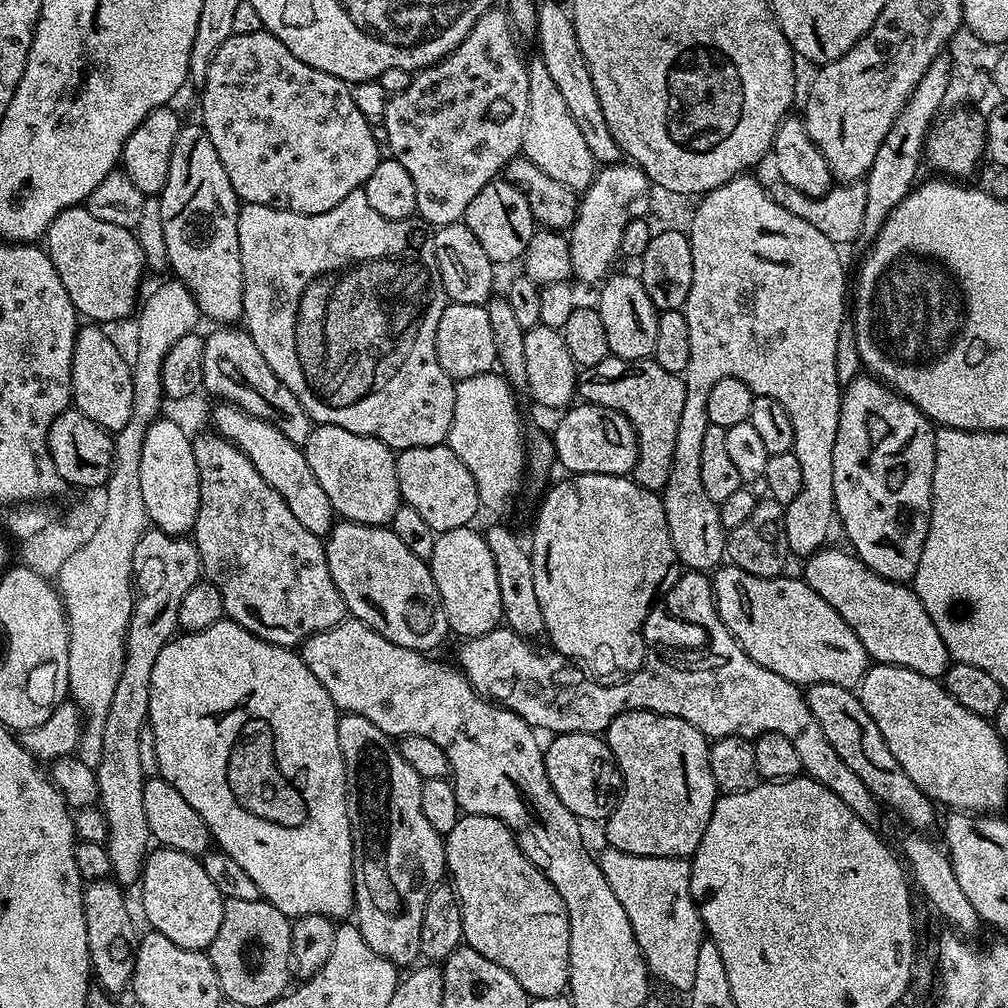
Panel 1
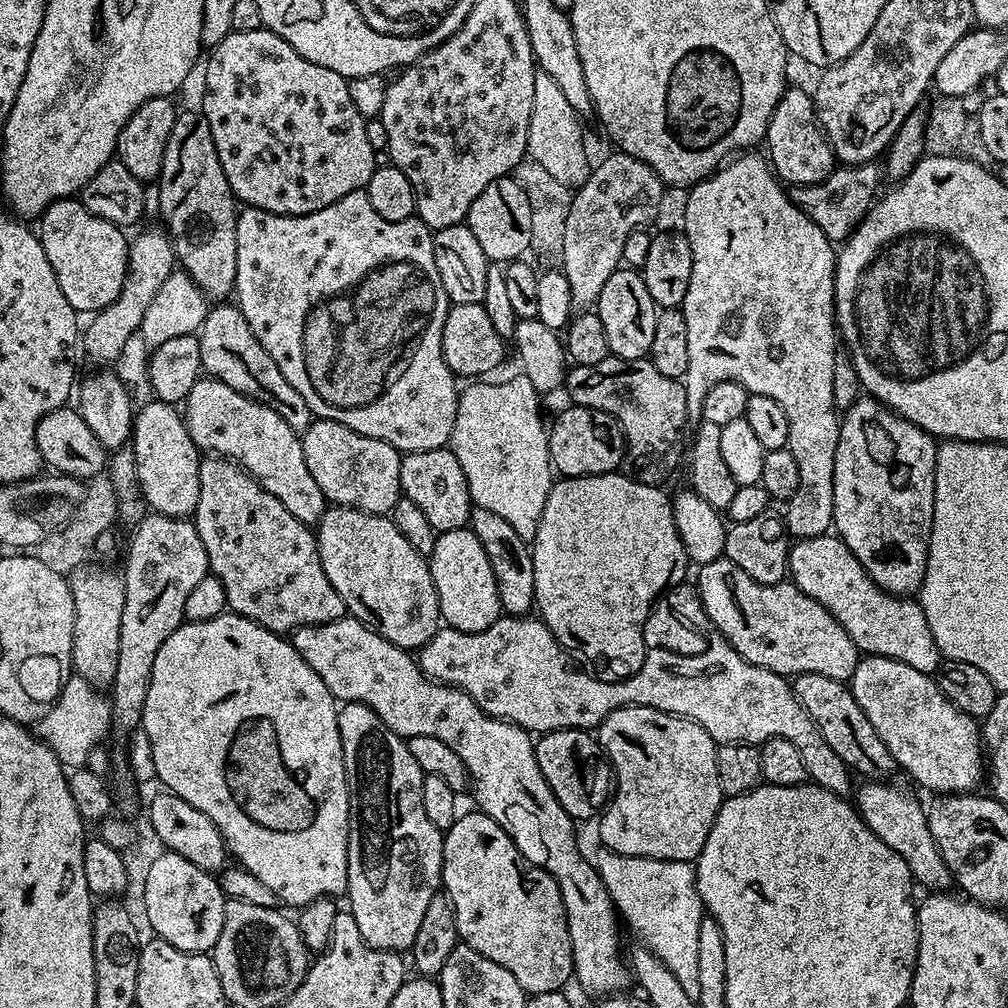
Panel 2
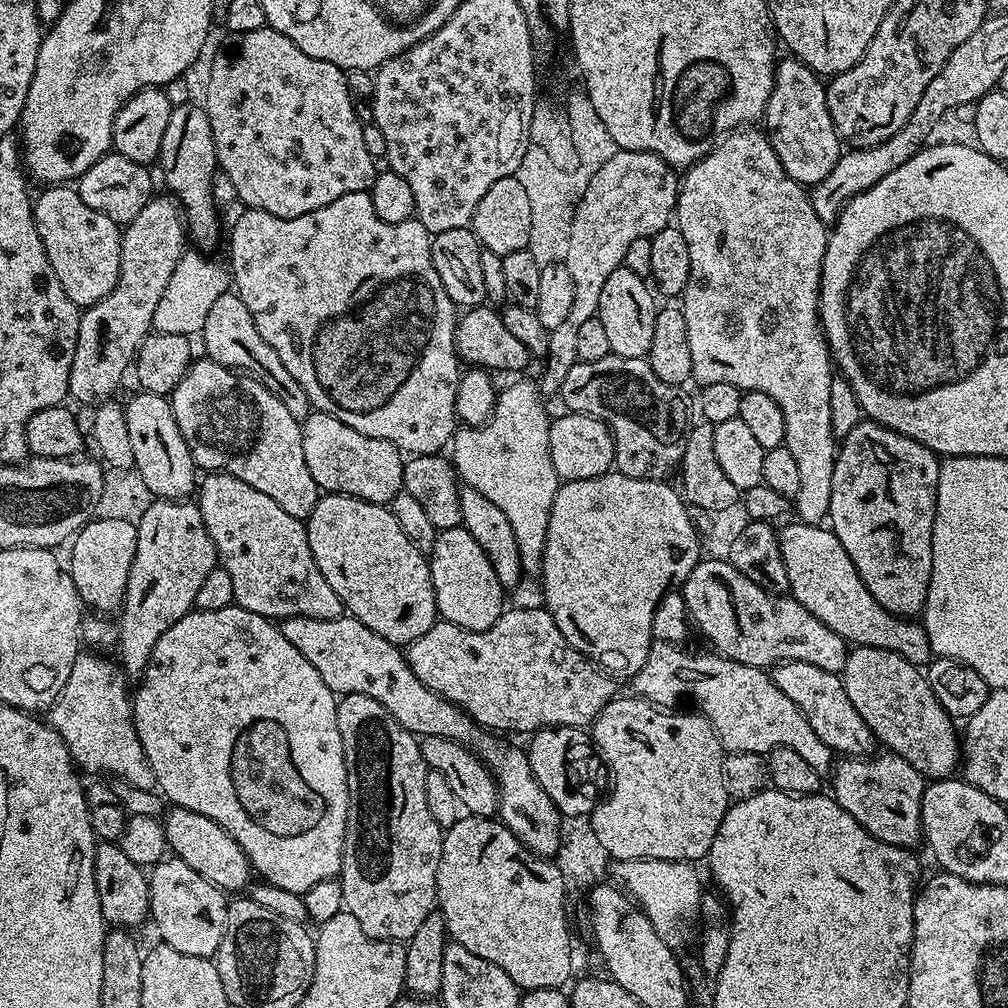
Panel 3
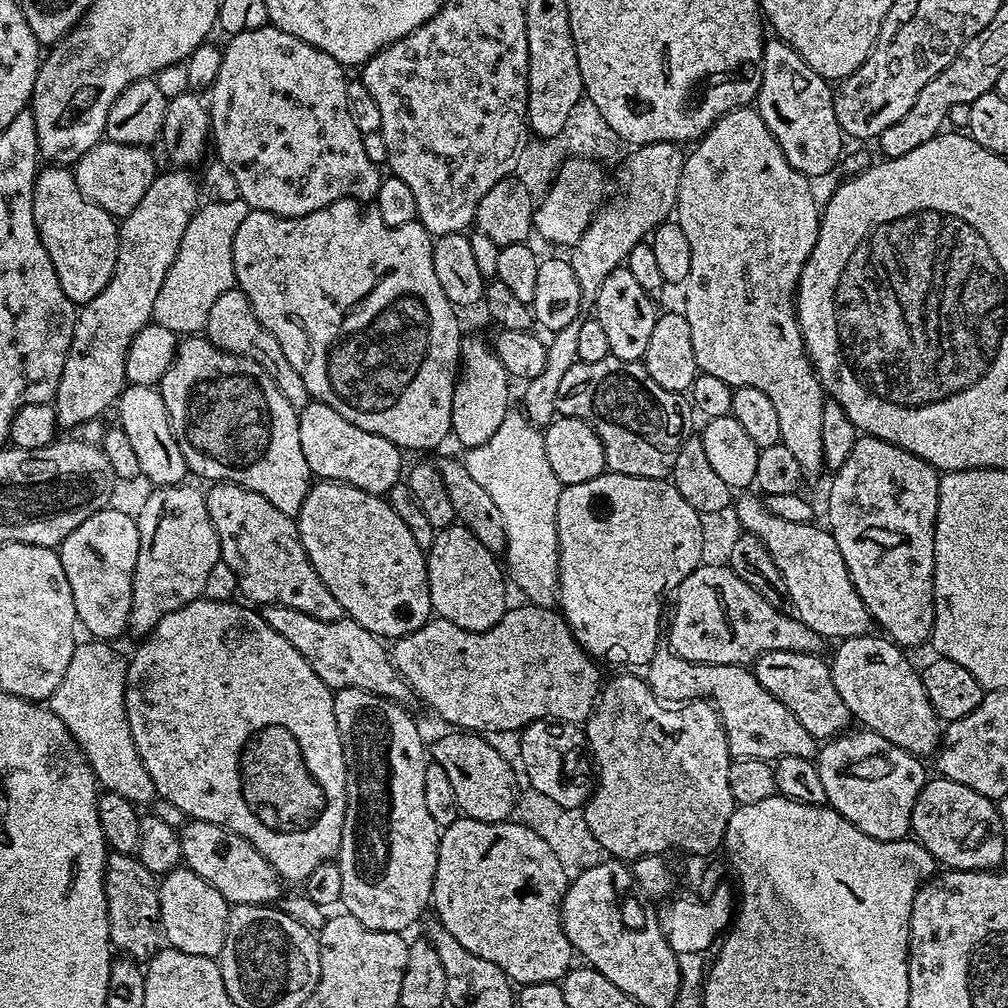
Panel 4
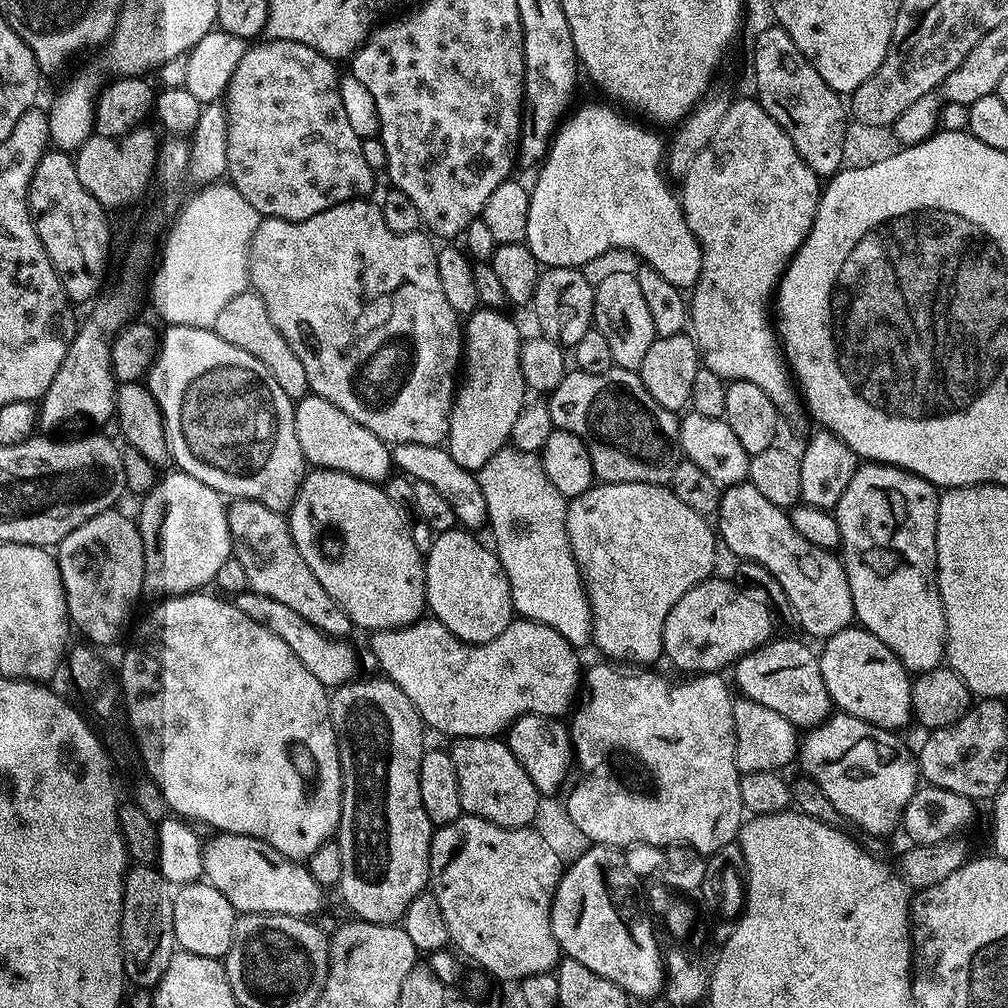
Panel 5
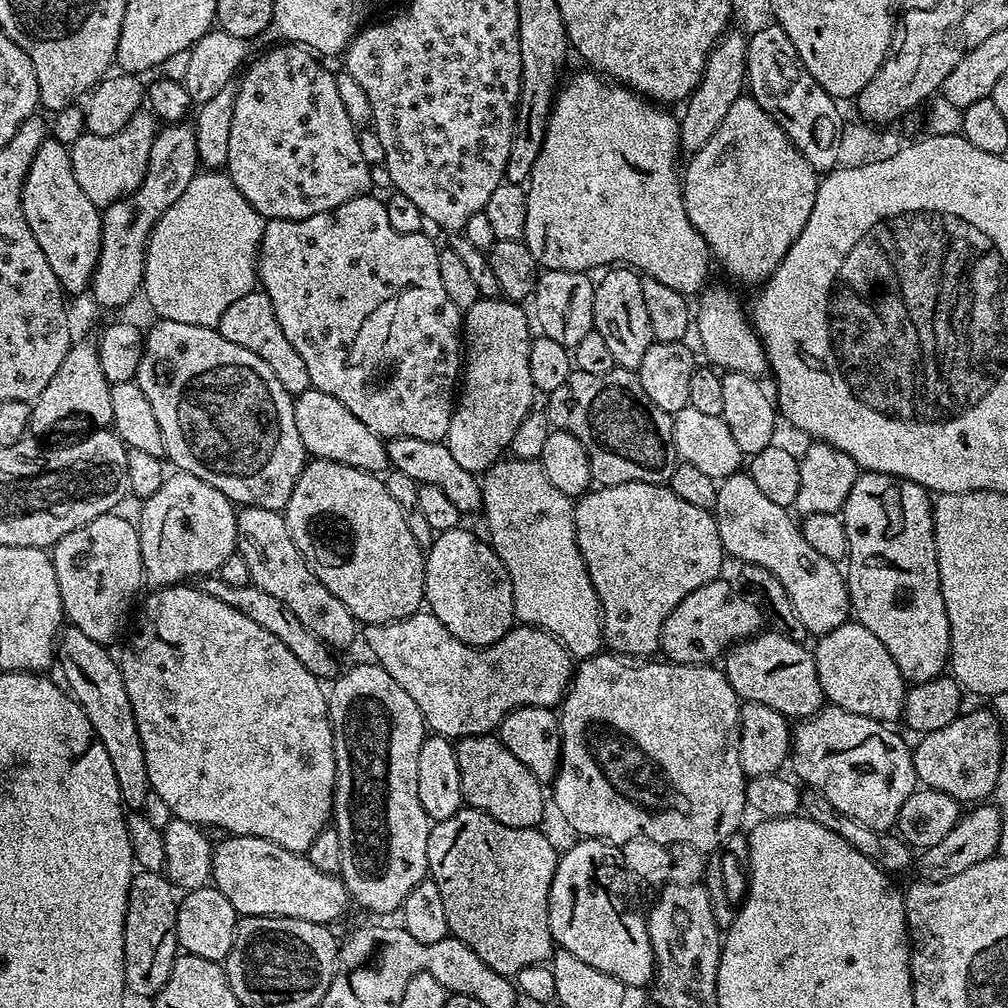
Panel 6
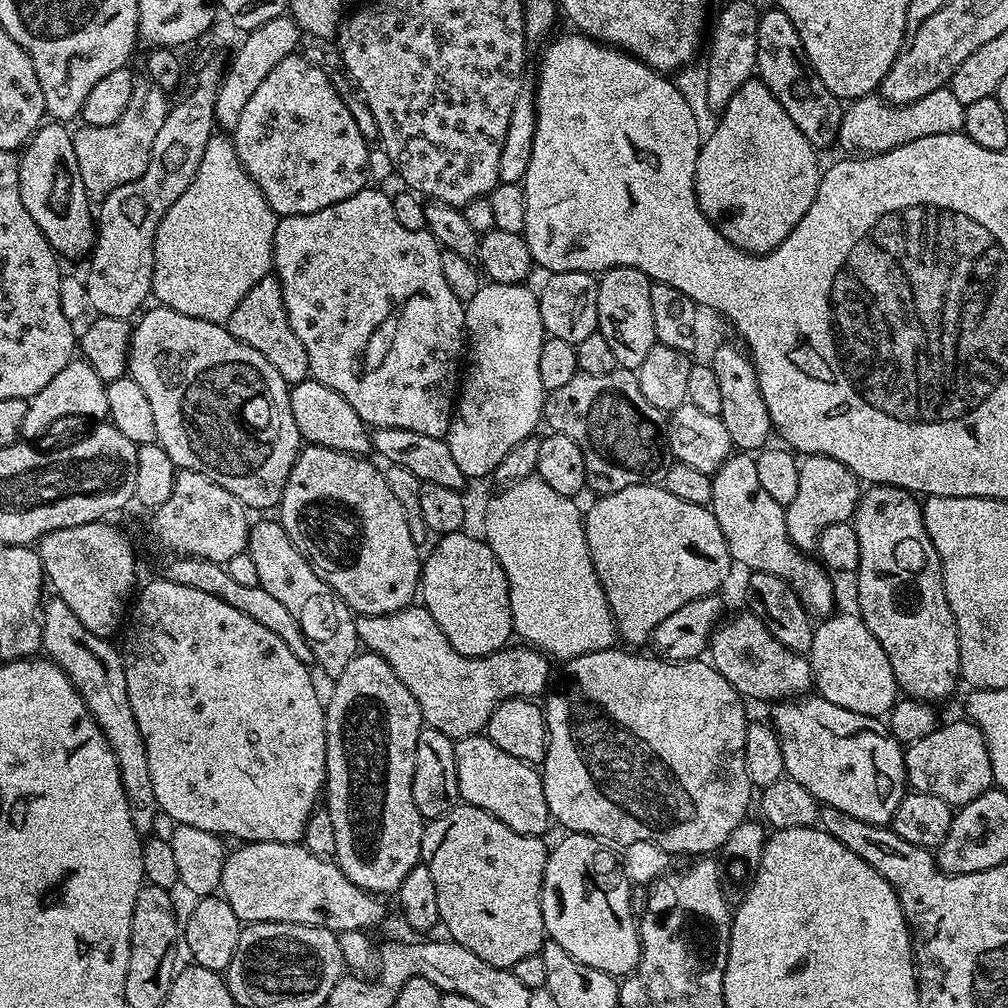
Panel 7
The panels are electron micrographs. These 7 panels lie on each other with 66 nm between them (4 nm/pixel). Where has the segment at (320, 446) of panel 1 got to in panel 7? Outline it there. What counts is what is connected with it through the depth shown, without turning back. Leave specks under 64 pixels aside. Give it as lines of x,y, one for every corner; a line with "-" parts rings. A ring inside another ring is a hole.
309,378
291,385
288,397
290,414
294,414
294,422
300,431
301,441
343,452
364,454
369,451
369,425
365,424
362,418
358,418
354,406
350,406
350,402
346,402
342,394
330,390
330,386
322,382

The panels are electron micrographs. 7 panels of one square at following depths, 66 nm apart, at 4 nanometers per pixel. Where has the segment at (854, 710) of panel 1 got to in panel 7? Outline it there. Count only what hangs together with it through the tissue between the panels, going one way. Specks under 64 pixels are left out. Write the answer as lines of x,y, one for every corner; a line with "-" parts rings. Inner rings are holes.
745,610
733,620
726,620
713,631
707,655
712,667
718,669
722,678
726,678
726,682
730,682
730,686
734,686
734,690
741,696
749,701
779,702
799,698
813,687
812,666
807,655
782,646
782,642
778,642
778,638
766,630
755,612

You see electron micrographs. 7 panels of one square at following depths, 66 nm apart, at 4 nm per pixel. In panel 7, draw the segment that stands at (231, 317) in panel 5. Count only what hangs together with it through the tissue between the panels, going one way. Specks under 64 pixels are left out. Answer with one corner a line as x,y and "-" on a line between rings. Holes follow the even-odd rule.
266,275
254,282
254,286
250,286
246,298
242,298
238,306
234,306
234,314
230,314
226,327
230,335
238,338
238,342
258,350
258,354
262,354
262,358
266,358
266,362
270,362
270,366
274,366
274,370
282,374
289,386
309,379
310,358
306,358
306,346
302,346
298,334
290,330
290,318
286,314
282,298
282,286
275,275

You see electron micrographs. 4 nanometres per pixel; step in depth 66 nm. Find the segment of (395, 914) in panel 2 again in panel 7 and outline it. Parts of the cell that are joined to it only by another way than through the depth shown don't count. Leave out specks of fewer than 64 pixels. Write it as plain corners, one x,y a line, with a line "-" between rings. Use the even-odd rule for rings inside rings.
364,650
361,651
342,670
340,676
335,677
332,693
327,693
326,707
324,709
324,725
326,726
326,770
328,778
326,781
326,807
330,814
330,822
334,822
334,846
336,847
335,863
340,865
342,874
354,882
354,886
364,889
365,892
373,894
385,894
384,892
399,893
402,880
410,870
414,870
416,864
421,863
420,847
422,846
422,834
424,833
425,819
421,816
418,806
414,806
414,750
418,750
418,734
425,727
422,714
418,710
418,702
414,702
414,694
402,686
398,674
390,670
390,666
378,654

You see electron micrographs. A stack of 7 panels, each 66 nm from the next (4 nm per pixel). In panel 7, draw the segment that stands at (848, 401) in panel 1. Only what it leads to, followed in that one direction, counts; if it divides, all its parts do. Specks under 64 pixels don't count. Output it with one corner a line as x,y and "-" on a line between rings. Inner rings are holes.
874,484
863,489
850,523
858,536
860,555
854,573
856,604
860,607
858,615
870,634
878,638
882,650
886,650
897,689
913,700
937,702
946,699
960,680
958,630
950,602
946,602
938,550
934,550
934,542
930,542
930,534
926,534
921,501
904,488
896,488
892,484

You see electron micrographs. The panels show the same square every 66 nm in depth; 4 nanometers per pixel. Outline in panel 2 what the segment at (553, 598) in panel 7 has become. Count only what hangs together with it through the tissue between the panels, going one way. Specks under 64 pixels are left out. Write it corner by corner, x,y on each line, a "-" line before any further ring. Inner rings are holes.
516,374
513,380
504,380
501,384
484,384
488,382
468,382
463,385
460,392
460,401
458,402
458,410
454,418
454,430
452,431
452,439
450,447
452,453
458,458
458,466
462,466
462,474
466,474
466,486
470,490
470,498
475,507
482,510
491,510
492,513
498,514
506,522
510,522
510,526
524,540
531,542
536,536
538,530
538,522
542,518
542,510
546,510
546,498
550,494
554,483
554,469
552,467
552,459
550,458
550,450
548,449
548,428
546,420
540,417
540,400
541,393
534,390
534,386
523,374

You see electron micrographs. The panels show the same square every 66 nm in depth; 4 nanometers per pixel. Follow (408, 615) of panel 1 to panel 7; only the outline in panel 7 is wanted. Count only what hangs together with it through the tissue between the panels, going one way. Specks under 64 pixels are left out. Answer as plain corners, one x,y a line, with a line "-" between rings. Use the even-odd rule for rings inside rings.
317,444
301,447
290,470
290,478
286,478
286,486
282,490
278,519
286,534
290,534
290,542
294,542
302,558
310,562
314,574
329,584
348,603
353,613
377,616
402,610
415,601
412,599
417,599
422,552
414,538
410,538
406,514
398,498
394,498
390,486
386,486
383,471
364,459
368,458

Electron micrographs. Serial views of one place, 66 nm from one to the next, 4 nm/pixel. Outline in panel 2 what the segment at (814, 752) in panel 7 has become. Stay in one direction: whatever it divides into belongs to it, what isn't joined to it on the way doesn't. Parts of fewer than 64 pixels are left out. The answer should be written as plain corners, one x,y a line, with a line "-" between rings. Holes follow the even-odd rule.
864,782
855,789
854,807
860,817
874,830
876,839
884,843
894,856
900,857
908,867
911,879
932,892
942,892
953,887
954,881
934,838
930,834
925,805
916,801
908,788
893,782

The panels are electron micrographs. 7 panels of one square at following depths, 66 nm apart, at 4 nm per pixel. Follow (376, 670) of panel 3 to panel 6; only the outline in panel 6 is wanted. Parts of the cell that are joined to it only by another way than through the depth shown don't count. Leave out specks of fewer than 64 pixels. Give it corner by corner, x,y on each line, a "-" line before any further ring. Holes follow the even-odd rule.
216,574
203,577
199,581
198,587
200,591
210,594
210,598
218,598
218,602
226,602
226,606
234,606
234,610
238,610
238,614
246,614
246,618
250,618
250,622
258,622
258,626
270,630
270,634
274,634
274,638
278,638
278,642
282,642
282,646
286,646
286,650
290,650
290,654
294,654
294,658
298,658
298,662
302,662
302,666
306,666
306,670
310,670
310,674
314,674
318,678
325,678
324,676
332,678
337,675
337,653
328,645
323,644
310,630
306,630
306,626
302,626
302,622
298,622
294,610
282,606
282,602
278,602
278,598
272,597
271,594
266,594
266,590
257,588
253,583
235,588
222,582
219,575

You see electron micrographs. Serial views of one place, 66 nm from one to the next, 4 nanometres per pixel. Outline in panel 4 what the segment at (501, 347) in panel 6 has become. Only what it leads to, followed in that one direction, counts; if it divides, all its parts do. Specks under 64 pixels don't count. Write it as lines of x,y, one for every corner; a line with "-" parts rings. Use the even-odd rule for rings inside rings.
465,335
460,342
460,367
456,378
454,402
452,403
452,436
467,450
482,446
494,430
502,424
502,418
510,410
508,404
508,371
496,357
496,352
487,339

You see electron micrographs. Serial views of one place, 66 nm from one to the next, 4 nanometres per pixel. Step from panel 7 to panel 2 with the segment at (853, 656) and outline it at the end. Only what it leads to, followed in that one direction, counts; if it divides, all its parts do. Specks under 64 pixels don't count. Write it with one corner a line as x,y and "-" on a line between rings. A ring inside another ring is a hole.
865,655
856,664
850,681
850,687
858,706
862,706
862,714
870,718
870,726
878,730
878,738
886,742
886,750
896,759
901,769
908,771
912,780
917,780
932,794
949,792
972,792
986,776
986,753
982,747
982,728
973,717
958,710
954,702
942,694
935,679
927,672
914,670
914,666
906,666
906,662
898,662
894,658

